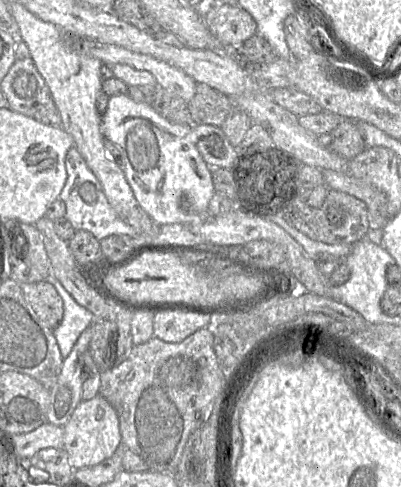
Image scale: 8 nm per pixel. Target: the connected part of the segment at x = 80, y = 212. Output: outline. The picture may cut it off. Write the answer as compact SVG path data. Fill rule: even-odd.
M75 146L70 148L66 154L65 167L67 171L67 180L59 198L66 205L65 218L76 231L86 230L92 233L99 241L114 234L123 234L132 238L138 238L138 232L123 221L115 209L110 205L101 183L87 166L85 160Z

